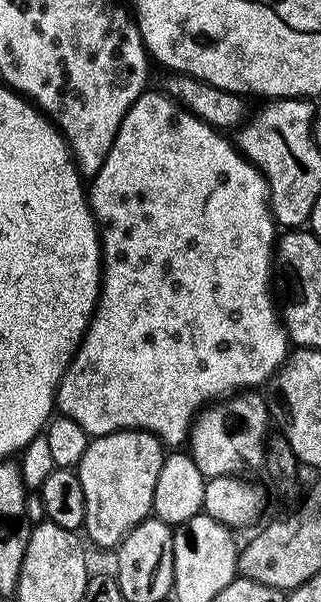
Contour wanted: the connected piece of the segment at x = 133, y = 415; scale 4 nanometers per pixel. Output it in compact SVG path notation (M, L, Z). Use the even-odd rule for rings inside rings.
M147 90L127 110L115 134L113 149L107 154L107 162L103 162L88 185L89 207L101 233L101 297L97 300L97 311L89 321L89 328L73 361L59 382L55 408L60 415L79 422L79 426L83 426L91 438L138 428L155 434L166 446L184 445L193 429L193 421L202 408L234 393L268 385L291 351L289 334L285 331L275 303L275 292L273 296L269 289L269 279L272 281L275 276L275 245L279 239L279 228L273 219L273 209L269 206L269 181L250 160L241 155L236 143L225 136L228 135L181 107L164 91Z

